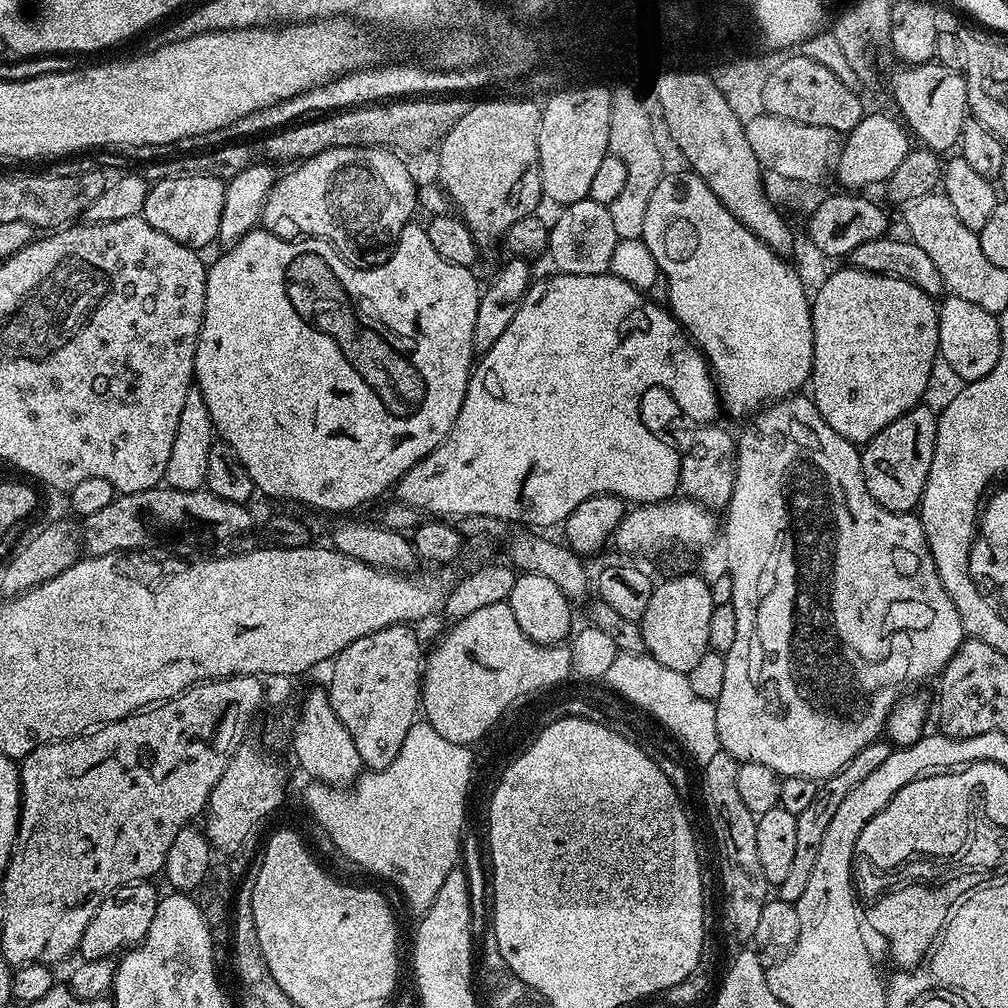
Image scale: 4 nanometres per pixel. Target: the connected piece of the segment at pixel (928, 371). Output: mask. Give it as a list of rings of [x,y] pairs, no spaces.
[[[845,266],[837,272],[832,272],[820,284],[820,289],[814,292],[810,303],[812,306],[812,329],[814,330],[814,358],[812,359],[812,378],[810,381],[810,398],[816,403],[816,409],[820,411],[820,417],[842,438],[846,438],[857,446],[867,445],[879,432],[886,430],[894,418],[906,414],[917,404],[925,399],[924,391],[932,380],[932,367],[938,364],[939,349],[939,318],[937,316],[937,305],[933,297],[930,297],[918,286],[904,281],[900,277],[883,276],[880,273],[868,273],[853,266]]]

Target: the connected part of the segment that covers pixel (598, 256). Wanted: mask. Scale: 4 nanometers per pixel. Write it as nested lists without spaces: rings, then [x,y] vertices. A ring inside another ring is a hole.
[[[579,200],[559,209],[560,217],[551,221],[548,230],[547,255],[556,263],[555,271],[566,274],[602,274],[608,272],[610,257],[618,237],[607,204]]]

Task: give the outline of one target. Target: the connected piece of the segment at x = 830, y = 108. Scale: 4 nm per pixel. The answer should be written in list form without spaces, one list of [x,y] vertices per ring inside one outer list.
[[[795,54],[789,60],[781,59],[777,69],[767,79],[762,91],[763,111],[778,118],[790,118],[790,122],[806,122],[806,126],[830,126],[830,130],[834,130],[837,134],[847,134],[854,130],[854,126],[858,126],[858,122],[866,114],[866,107],[864,108],[863,102],[856,95],[858,95],[857,89],[846,86],[838,75],[832,73],[821,62]]]

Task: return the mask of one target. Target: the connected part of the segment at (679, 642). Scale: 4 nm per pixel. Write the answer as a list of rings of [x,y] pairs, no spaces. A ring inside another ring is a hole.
[[[672,576],[655,585],[646,606],[646,614],[638,622],[642,630],[644,647],[662,666],[670,670],[688,673],[702,659],[702,654],[710,651],[710,614],[712,585],[700,576]]]

